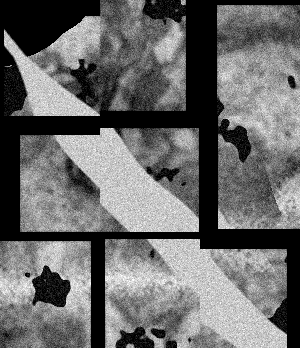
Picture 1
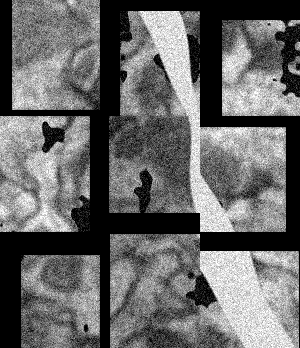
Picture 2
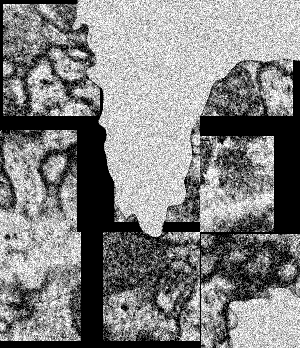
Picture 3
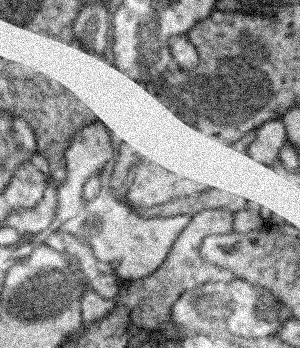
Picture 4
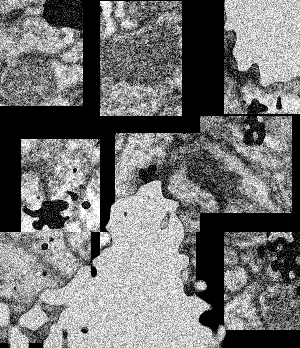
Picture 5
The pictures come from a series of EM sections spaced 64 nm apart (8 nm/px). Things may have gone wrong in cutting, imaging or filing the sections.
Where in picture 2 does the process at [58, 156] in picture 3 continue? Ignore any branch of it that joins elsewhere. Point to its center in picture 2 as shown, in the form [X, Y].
[66, 177]

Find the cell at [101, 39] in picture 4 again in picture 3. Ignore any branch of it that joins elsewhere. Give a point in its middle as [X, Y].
[173, 283]

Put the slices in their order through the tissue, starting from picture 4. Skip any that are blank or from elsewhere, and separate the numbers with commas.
4, 1, 2, 5, 3

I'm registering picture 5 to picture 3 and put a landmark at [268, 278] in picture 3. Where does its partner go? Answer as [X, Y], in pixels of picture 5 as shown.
[199, 194]

